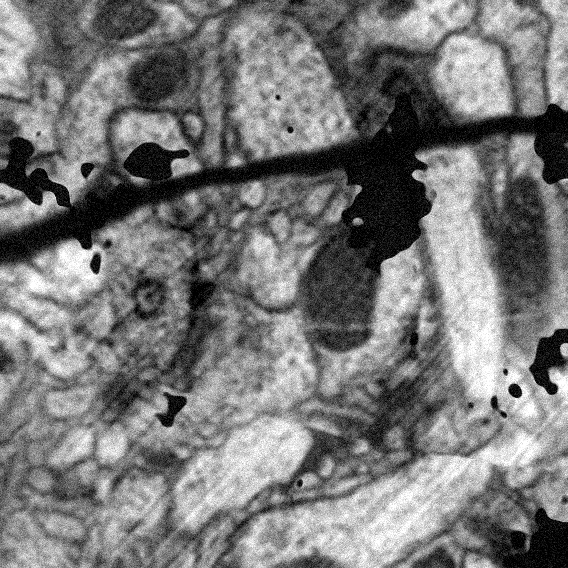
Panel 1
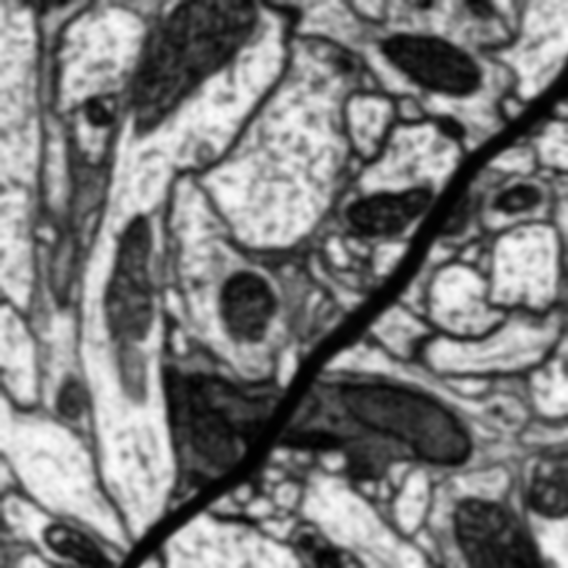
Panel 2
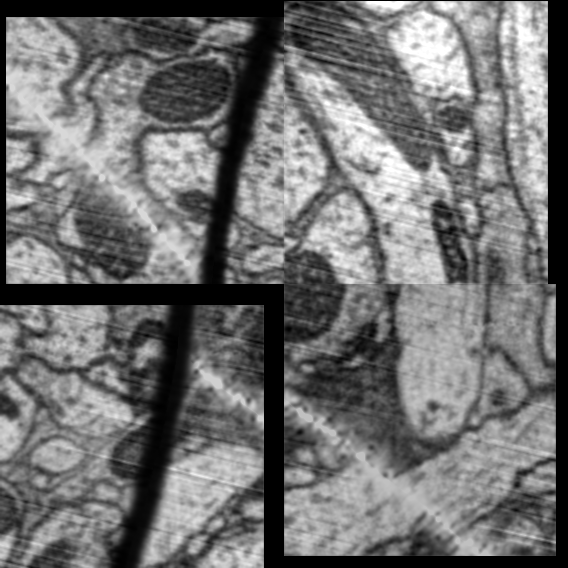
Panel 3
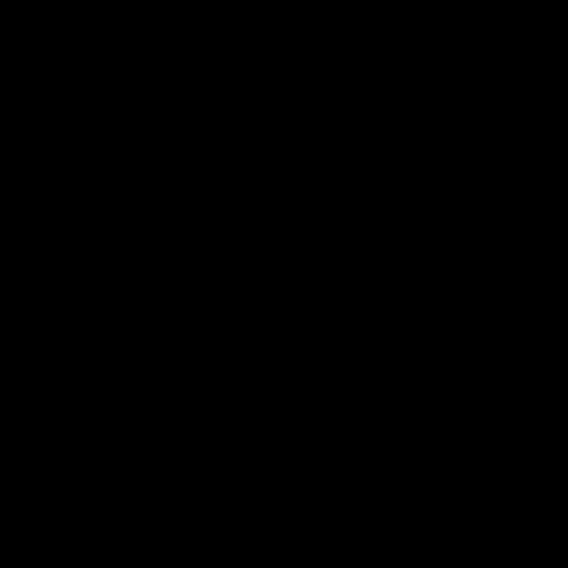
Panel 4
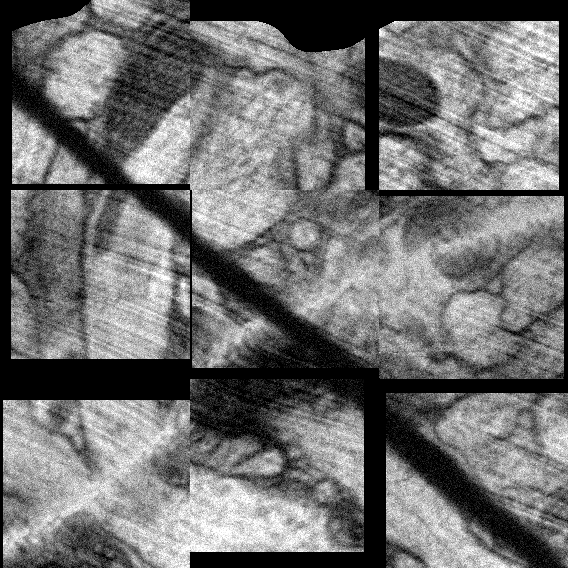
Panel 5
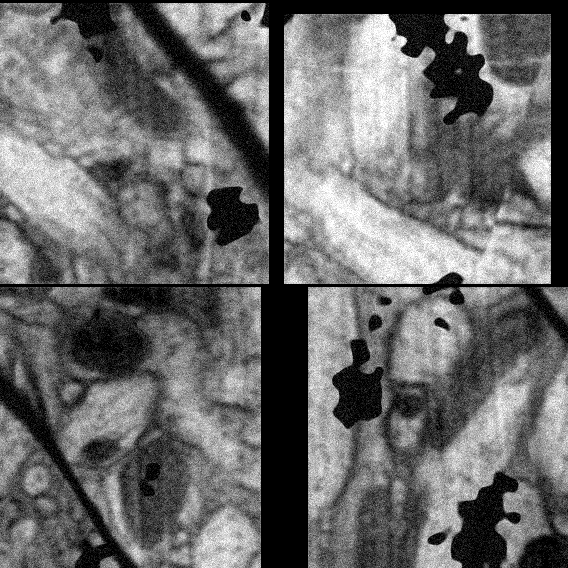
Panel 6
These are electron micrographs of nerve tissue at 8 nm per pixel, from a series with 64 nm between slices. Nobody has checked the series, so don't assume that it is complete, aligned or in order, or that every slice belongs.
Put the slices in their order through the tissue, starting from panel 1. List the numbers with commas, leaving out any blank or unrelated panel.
1, 6, 3, 5, 2

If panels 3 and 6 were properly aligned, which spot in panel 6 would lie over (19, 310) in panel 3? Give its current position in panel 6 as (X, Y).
(225, 14)

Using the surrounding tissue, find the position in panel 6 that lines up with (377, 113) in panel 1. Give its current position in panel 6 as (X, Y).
(529, 370)

